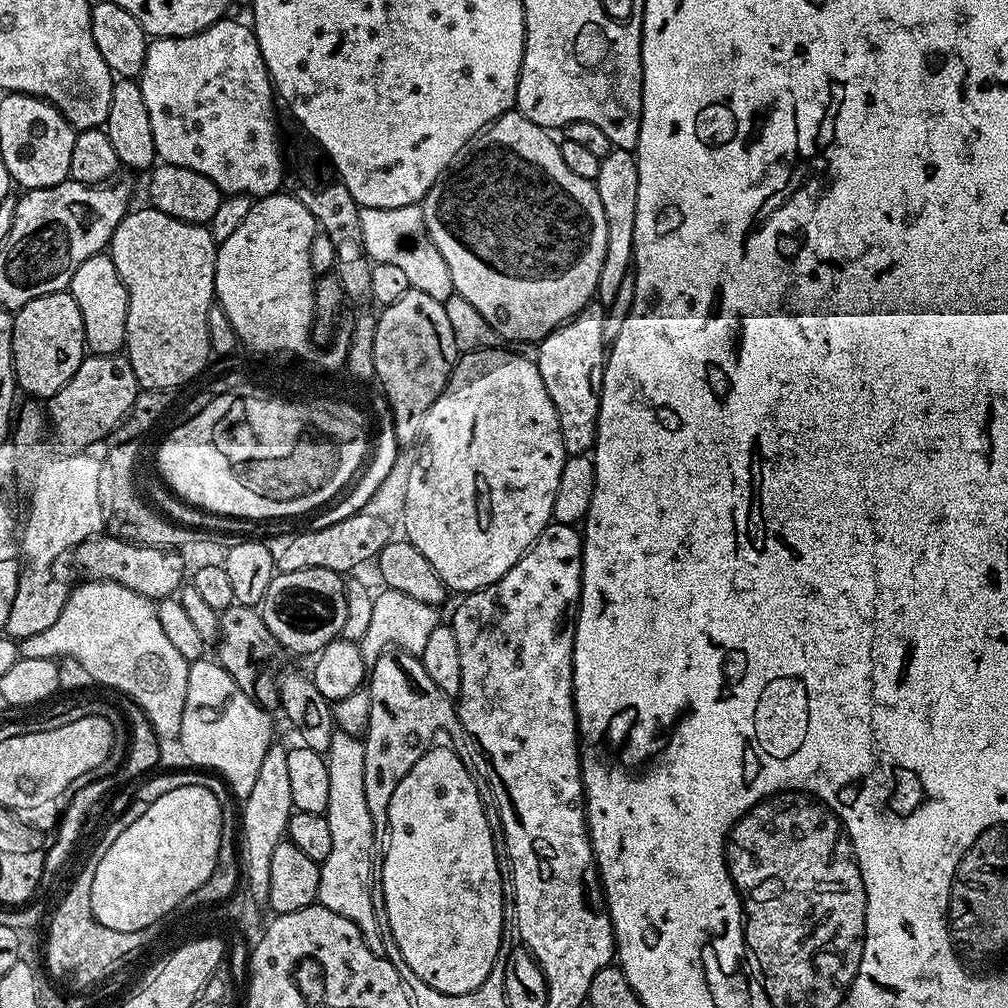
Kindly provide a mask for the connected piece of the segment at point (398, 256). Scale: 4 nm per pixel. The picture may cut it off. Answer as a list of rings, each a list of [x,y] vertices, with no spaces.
[[[420,204],[398,206],[397,208],[360,208],[360,233],[362,234],[364,251],[369,261],[378,264],[391,262],[393,266],[399,266],[405,272],[409,285],[415,291],[430,294],[430,298],[443,302],[454,295],[450,270],[446,266],[446,260],[442,258],[442,254],[438,254],[438,246],[434,246],[434,242],[426,230],[424,209]]]

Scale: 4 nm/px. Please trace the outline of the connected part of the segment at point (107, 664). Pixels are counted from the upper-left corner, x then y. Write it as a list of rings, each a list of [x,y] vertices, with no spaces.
[[[84,580],[68,593],[68,601],[62,606],[62,614],[54,621],[54,626],[42,630],[42,634],[32,634],[19,641],[23,658],[46,658],[56,660],[60,656],[73,656],[84,667],[84,672],[92,680],[117,688],[123,695],[137,704],[150,718],[161,741],[179,741],[182,730],[182,710],[186,706],[188,689],[188,666],[190,661],[182,658],[178,650],[166,638],[162,622],[158,622],[156,604],[142,594],[130,590],[113,580]]]

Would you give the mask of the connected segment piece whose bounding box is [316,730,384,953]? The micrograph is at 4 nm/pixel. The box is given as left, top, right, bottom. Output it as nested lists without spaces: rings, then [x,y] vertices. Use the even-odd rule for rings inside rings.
[[[336,730],[330,738],[326,753],[330,774],[330,802],[327,817],[330,826],[330,854],[319,861],[322,879],[318,882],[317,901],[325,908],[350,918],[362,934],[370,950],[384,951],[382,929],[374,916],[371,897],[372,858],[377,851],[374,842],[374,822],[370,816],[370,806],[366,804],[366,750],[359,735]]]

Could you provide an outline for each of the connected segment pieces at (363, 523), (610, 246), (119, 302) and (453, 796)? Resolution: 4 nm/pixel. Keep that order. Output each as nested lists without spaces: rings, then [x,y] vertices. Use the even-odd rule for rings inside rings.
[[[372,510],[355,512],[350,518],[342,518],[338,522],[328,524],[322,530],[309,527],[305,532],[297,531],[287,537],[284,546],[275,551],[277,573],[293,572],[294,570],[334,570],[341,574],[352,574],[355,568],[364,563],[375,561],[376,555],[393,539],[394,532],[388,529],[388,524],[380,516],[375,516]]]
[[[613,148],[601,156],[598,178],[594,183],[598,198],[602,201],[602,214],[606,214],[606,259],[602,262],[602,274],[598,274],[595,299],[606,306],[614,302],[614,294],[618,294],[622,278],[626,278],[633,269],[634,214],[638,210],[638,166],[635,155],[627,148]]]
[[[107,251],[94,254],[74,270],[70,294],[82,310],[82,326],[87,351],[94,356],[115,356],[124,348],[128,291]]]
[[[433,746],[428,749],[414,766],[410,766],[410,774],[394,786],[394,798],[390,798],[390,810],[388,811],[388,847],[383,849],[384,865],[382,866],[381,880],[382,890],[385,891],[385,910],[389,919],[388,928],[394,934],[394,942],[398,942],[398,950],[402,950],[402,958],[426,986],[438,990],[447,996],[457,996],[472,992],[490,974],[494,962],[500,953],[501,944],[505,943],[504,936],[504,900],[506,904],[506,876],[500,873],[500,864],[496,861],[498,845],[494,842],[490,822],[486,818],[484,803],[480,797],[481,785],[476,784],[470,769],[464,765],[464,760],[452,748],[439,748]]]

